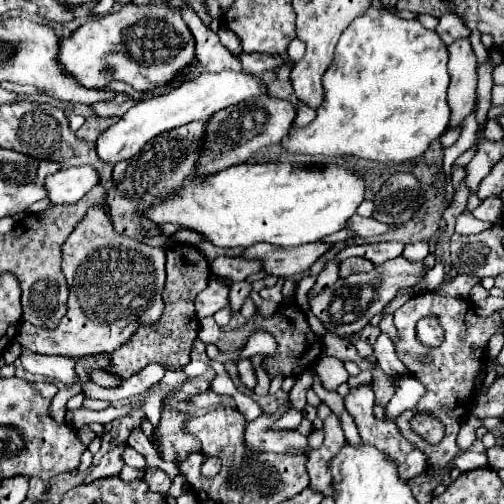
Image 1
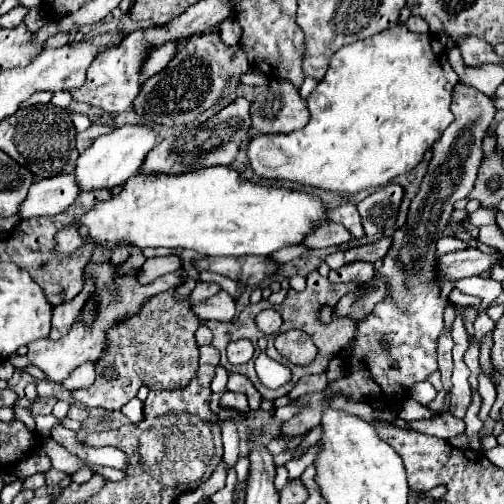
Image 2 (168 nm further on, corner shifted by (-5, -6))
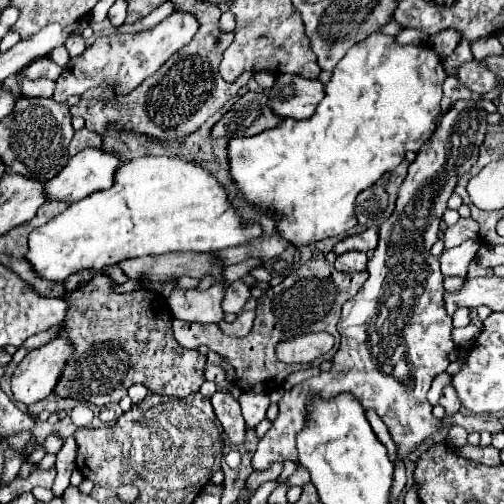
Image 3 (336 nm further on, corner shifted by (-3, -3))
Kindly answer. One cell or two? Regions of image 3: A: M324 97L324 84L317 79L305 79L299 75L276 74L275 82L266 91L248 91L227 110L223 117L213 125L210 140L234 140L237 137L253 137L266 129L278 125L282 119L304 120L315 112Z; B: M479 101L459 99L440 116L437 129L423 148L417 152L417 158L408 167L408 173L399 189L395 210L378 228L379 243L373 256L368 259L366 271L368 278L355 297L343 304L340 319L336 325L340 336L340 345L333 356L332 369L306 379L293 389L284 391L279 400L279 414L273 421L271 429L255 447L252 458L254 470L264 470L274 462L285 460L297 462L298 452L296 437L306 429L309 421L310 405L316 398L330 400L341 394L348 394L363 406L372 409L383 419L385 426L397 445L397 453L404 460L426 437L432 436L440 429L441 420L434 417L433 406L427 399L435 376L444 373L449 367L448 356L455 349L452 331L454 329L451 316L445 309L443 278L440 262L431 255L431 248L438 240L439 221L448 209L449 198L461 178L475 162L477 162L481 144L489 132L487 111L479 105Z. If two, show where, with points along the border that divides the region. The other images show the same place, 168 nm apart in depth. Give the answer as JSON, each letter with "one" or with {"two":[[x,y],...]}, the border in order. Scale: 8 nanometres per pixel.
{"A":{"two":[[265,91],[267,106],[282,118]]},"B":"one"}

